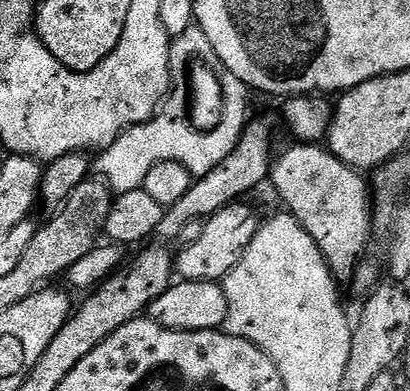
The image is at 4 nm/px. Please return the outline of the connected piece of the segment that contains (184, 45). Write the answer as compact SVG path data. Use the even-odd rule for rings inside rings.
M196 24L187 28L187 32L183 32L178 38L172 39L169 48L169 69L173 87L165 101L153 117L148 118L143 124L131 126L123 131L111 145L96 155L96 173L109 185L114 195L142 189L147 172L151 172L151 168L160 161L178 161L193 173L194 179L202 178L207 172L211 172L211 168L227 160L227 156L239 144L241 133L245 131L247 119L250 117L248 114L251 91L247 84L234 81L233 86L223 85L225 103L221 109L221 122L213 130L195 128L189 116L191 95L186 74L196 54L209 53L207 36Z

